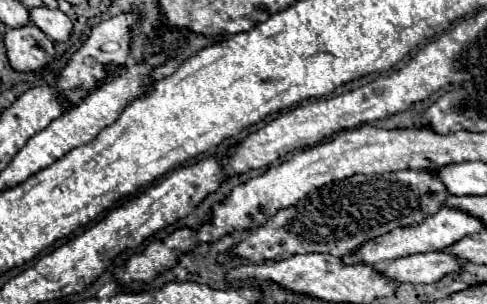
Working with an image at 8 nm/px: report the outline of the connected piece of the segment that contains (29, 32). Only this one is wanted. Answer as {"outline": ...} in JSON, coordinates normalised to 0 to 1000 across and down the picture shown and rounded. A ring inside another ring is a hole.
{"outline":[[[53,79],[41,92],[12,92],[8,151],[21,217],[41,237],[66,237],[94,217],[111,191],[111,145],[82,92]]]}

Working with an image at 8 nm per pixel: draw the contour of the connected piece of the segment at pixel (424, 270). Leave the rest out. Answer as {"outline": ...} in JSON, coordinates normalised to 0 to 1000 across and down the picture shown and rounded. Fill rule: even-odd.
{"outline":[[[879,829],[879,836],[846,836],[789,862],[776,895],[784,908],[797,908],[797,921],[805,928],[891,934],[908,921],[916,901],[945,882],[945,868],[949,862],[924,836]]]}

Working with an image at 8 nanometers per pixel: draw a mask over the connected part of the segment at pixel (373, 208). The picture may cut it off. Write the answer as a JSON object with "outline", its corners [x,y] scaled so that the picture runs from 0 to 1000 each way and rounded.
{"outline":[[[821,559],[821,566],[793,566],[793,572],[731,572],[706,586],[698,599],[669,605],[645,632],[637,632],[624,658],[608,678],[571,691],[559,717],[542,730],[530,757],[522,757],[505,789],[497,789],[476,829],[456,836],[448,855],[460,862],[472,842],[493,842],[513,862],[542,862],[542,855],[575,855],[587,836],[632,836],[632,829],[669,829],[682,842],[710,842],[731,822],[752,789],[784,776],[821,743],[846,743],[867,730],[871,717],[895,704],[908,684],[912,651],[920,645],[912,605],[891,586],[883,559]]]}

